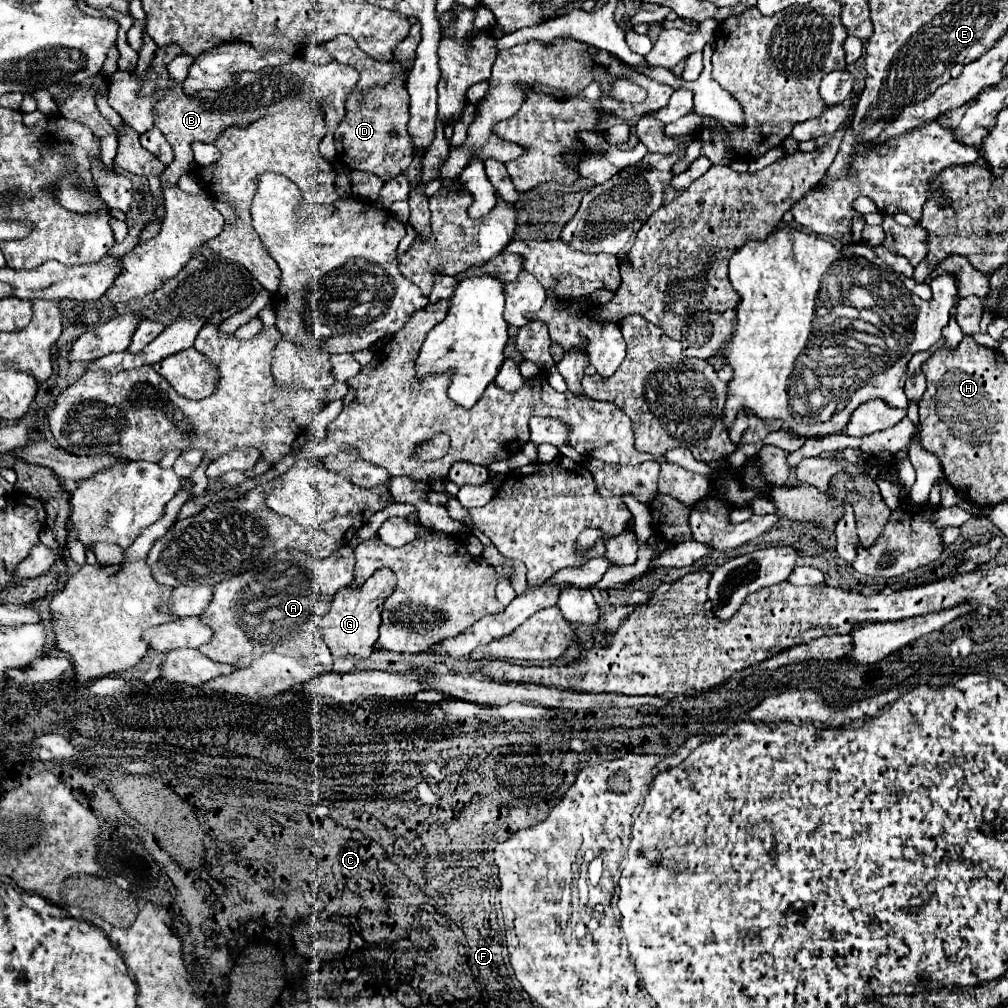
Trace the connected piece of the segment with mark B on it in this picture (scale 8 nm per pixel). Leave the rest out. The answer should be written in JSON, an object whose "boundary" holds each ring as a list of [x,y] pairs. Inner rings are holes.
{"boundary":[[[296,57],[288,65],[268,67],[268,69],[258,71],[256,79],[252,79],[248,85],[230,87],[224,91],[200,91],[196,95],[184,95],[184,89],[180,83],[170,85],[168,69],[164,69],[164,75],[156,79],[156,89],[152,91],[152,95],[140,95],[140,87],[144,85],[146,73],[148,71],[144,71],[142,77],[136,77],[132,71],[118,69],[114,75],[110,75],[108,103],[136,133],[142,135],[152,127],[158,127],[164,133],[166,141],[174,149],[174,161],[166,167],[164,175],[160,175],[162,185],[176,185],[180,175],[190,171],[190,165],[194,163],[192,143],[196,141],[214,143],[216,139],[220,139],[224,129],[234,127],[234,125],[248,127],[254,119],[272,115],[296,99],[312,99],[318,103],[318,107],[324,107],[328,131],[326,131],[326,147],[320,147],[320,151],[328,161],[334,161],[336,147],[334,147],[332,129],[336,129],[340,119],[344,119],[346,99],[360,79],[354,67],[348,67],[336,61],[328,65],[314,65],[302,57]]]}

